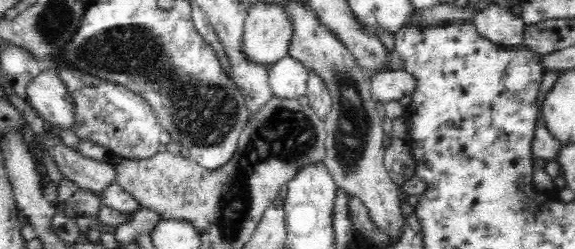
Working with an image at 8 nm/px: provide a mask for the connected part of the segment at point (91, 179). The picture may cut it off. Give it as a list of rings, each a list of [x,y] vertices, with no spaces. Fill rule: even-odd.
[[[48,128],[42,134],[41,143],[53,157],[64,177],[77,183],[82,190],[89,190],[99,196],[117,176],[115,166],[87,158],[77,150],[67,148]]]

